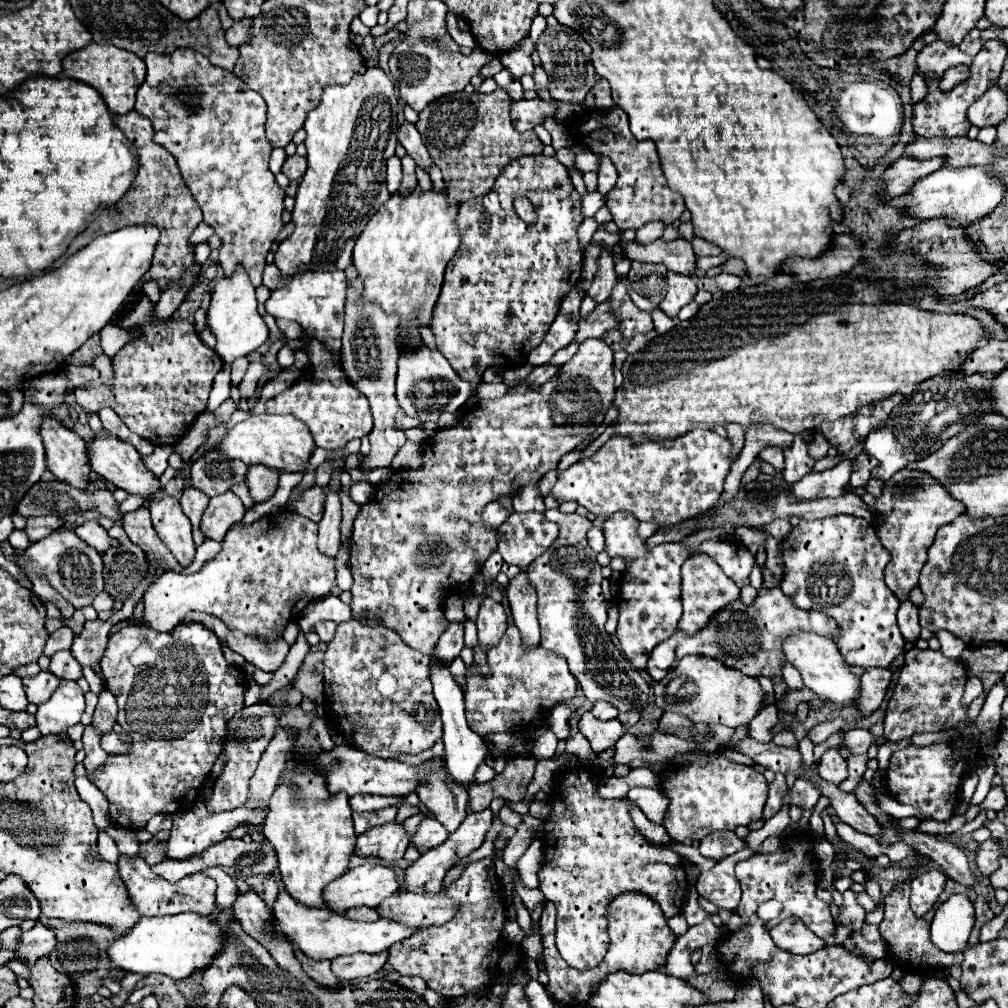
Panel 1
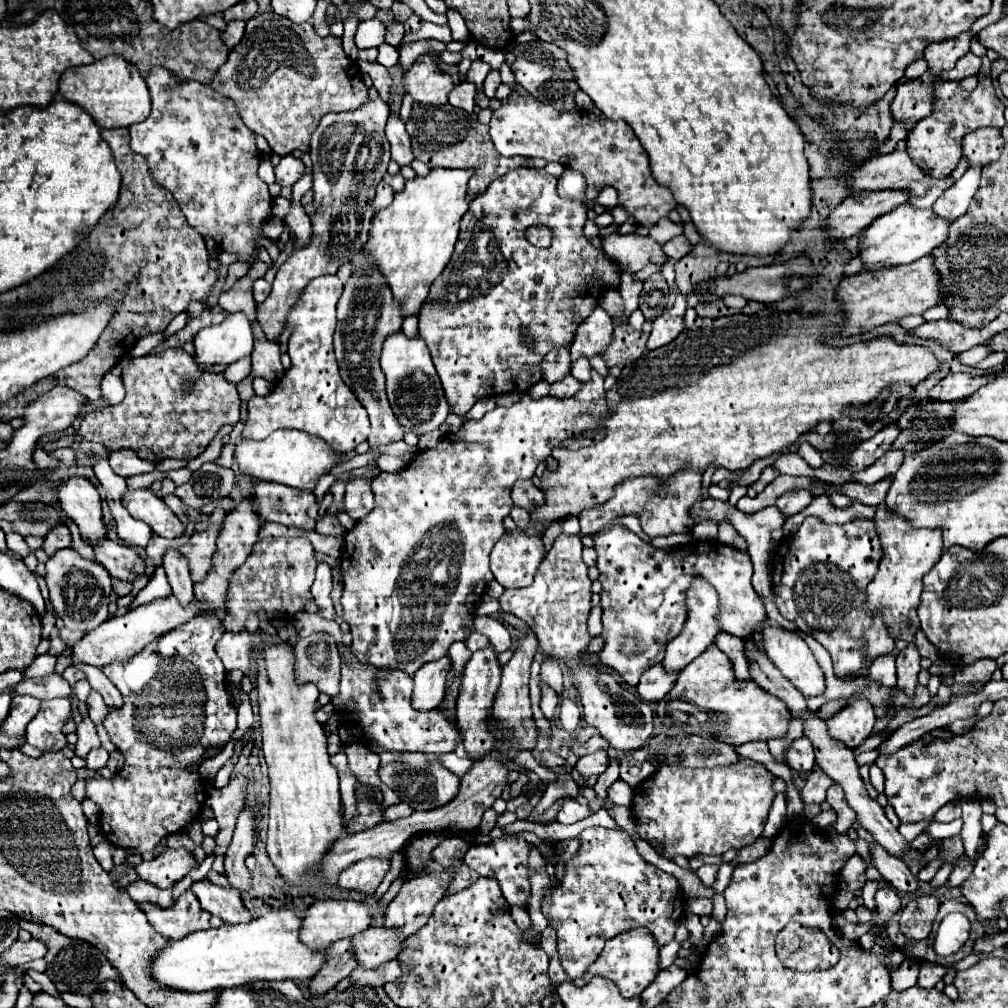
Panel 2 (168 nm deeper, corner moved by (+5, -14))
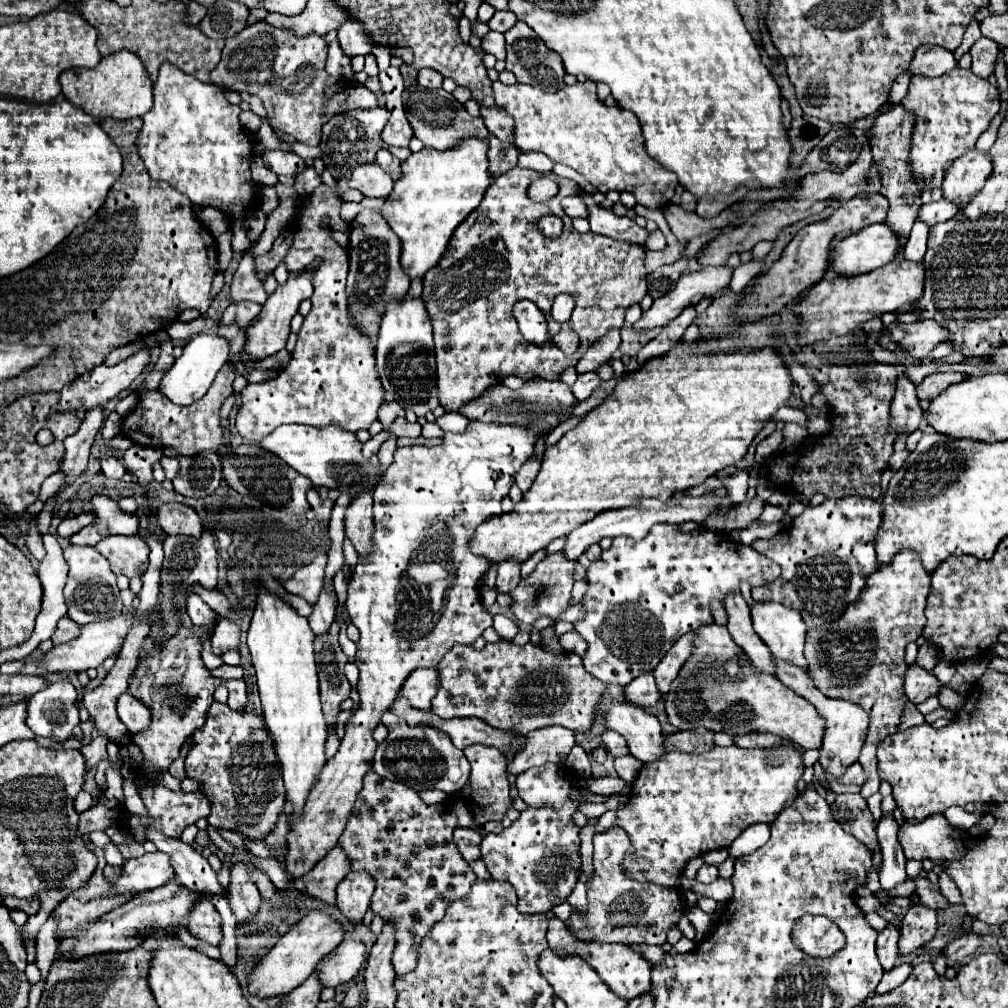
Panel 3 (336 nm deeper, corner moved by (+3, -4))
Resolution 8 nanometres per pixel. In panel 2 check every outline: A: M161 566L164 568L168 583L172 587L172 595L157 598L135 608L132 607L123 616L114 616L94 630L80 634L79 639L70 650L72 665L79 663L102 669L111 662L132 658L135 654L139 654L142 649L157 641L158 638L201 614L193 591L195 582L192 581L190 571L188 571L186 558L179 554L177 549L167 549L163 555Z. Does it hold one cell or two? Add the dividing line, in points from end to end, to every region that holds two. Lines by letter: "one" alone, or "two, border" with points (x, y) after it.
A: two, border (172, 595), (184, 605), (192, 598), (194, 599)

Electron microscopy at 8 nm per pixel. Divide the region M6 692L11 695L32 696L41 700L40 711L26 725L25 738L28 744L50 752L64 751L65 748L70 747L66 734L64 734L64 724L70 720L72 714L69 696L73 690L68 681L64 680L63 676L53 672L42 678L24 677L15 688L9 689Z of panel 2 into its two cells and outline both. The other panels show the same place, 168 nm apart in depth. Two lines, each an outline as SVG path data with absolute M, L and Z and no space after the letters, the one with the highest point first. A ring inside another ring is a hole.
M53 672L42 678L25 678L15 688L6 691L11 695L25 695L46 699L69 697L73 690L63 676Z
M69 697L41 701L40 711L26 725L27 743L50 752L64 751L70 747L64 734L64 724L72 714L70 702Z

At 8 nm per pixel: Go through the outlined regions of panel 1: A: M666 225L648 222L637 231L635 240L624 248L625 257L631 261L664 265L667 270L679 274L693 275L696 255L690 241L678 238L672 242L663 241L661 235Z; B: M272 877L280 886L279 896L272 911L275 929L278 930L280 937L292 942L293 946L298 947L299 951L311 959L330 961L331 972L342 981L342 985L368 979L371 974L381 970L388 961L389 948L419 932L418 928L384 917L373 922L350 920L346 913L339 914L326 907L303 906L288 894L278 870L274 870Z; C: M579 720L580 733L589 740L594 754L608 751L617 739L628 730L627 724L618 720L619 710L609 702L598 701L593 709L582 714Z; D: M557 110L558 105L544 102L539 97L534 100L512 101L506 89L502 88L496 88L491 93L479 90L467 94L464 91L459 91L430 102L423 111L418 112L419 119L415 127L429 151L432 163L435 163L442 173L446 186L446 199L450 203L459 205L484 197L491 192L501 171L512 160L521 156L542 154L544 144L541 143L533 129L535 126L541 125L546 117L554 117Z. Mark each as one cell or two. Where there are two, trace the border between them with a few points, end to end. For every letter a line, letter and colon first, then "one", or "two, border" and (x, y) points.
A: two, border (660, 238), (658, 237), (644, 244), (633, 241)
B: two, border (387, 952), (356, 952), (338, 955), (330, 961)
C: two, border (590, 711), (599, 718), (616, 718)
D: two, border (512, 101), (509, 109), (509, 118), (512, 126), (521, 132), (532, 129)

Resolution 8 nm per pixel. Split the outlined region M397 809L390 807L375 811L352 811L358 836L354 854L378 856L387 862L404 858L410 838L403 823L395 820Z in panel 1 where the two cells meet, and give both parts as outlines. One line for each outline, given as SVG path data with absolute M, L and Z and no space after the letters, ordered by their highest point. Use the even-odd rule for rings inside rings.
M390 807L375 811L352 811L352 819L357 836L359 837L359 835L367 832L370 828L395 820L398 814L397 809L398 808Z
M392 820L359 835L354 854L364 857L378 856L387 862L396 861L404 858L409 840L409 834L403 823Z

